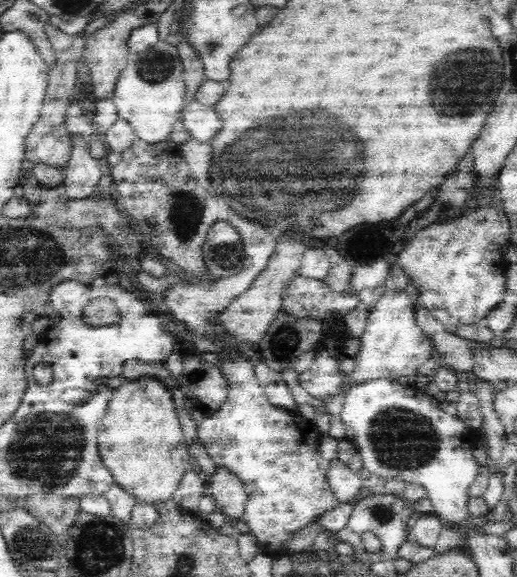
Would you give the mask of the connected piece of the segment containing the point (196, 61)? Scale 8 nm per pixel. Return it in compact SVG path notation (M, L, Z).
M181 40L176 48L183 64L183 81L185 82L186 90L189 92L189 96L191 96L191 101L195 101L197 90L207 79L205 66L203 65L201 56L186 40Z

